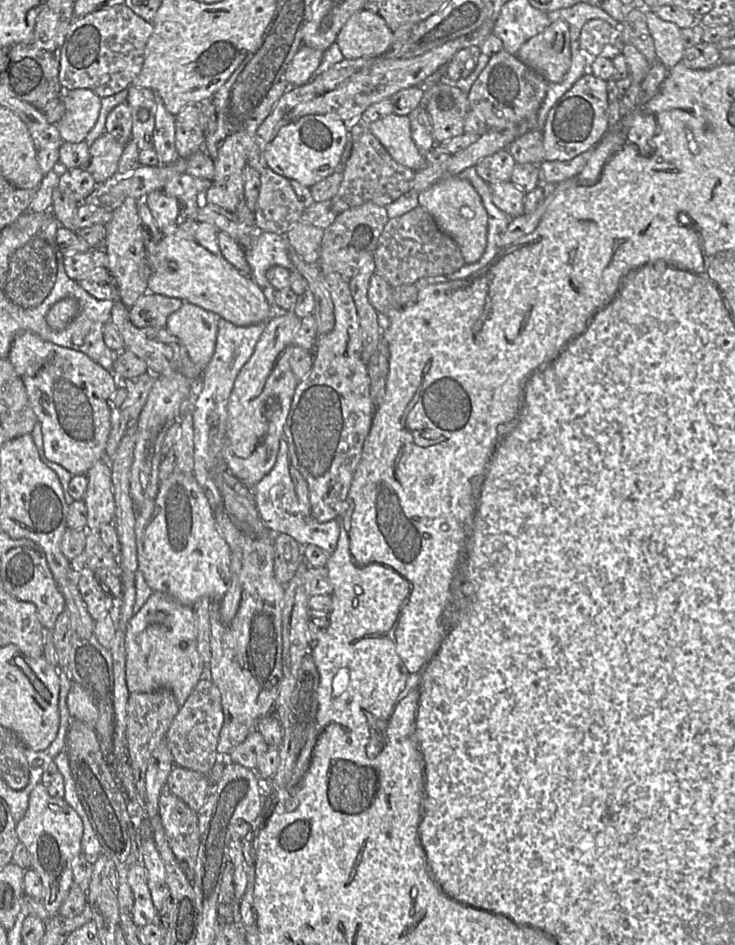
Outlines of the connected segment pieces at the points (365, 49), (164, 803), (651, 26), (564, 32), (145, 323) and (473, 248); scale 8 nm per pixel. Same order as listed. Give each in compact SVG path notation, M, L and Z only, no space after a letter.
M365 9L351 15L335 39L345 59L379 57L392 41L393 32L385 20Z
M164 786L159 797L159 816L165 829L169 846L185 872L187 878L193 881L197 855L200 845L200 832L198 827L198 813L193 811L184 801L176 797Z
M640 9L640 10L645 10L647 26L654 41L656 57L659 62L661 62L668 70L670 70L676 64L681 62L684 51L685 51L685 46L683 44L683 40L680 34L681 28L679 28L676 24L672 22L667 22L667 21L662 20L651 9Z
M556 21L523 43L516 57L548 83L562 82L571 66L570 33L565 21Z
M148 292L128 308L131 323L138 327L165 327L168 317L183 304L178 298L171 298Z
M457 175L442 178L418 193L418 203L433 217L439 230L457 243L466 264L475 263L482 257L487 247L488 215L481 197L468 180Z

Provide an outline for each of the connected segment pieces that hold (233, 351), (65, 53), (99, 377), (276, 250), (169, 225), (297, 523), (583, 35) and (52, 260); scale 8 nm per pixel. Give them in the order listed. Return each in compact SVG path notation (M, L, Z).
M224 319L218 321L218 333L213 355L206 365L202 380L191 383L191 396L195 397L192 411L194 431L194 472L213 510L223 510L223 498L213 481L212 471L221 457L226 433L227 406L237 375L251 357L266 323L236 326Z
M125 3L74 19L61 48L59 68L61 87L64 91L77 88L90 89L101 99L128 88L142 69L145 46L152 32L153 25L136 15Z
M30 331L16 335L7 359L23 380L29 404L41 425L45 457L72 475L85 475L97 460L103 458L111 428L110 398L118 388L118 377L86 354L43 340Z
M258 230L251 248L245 249L246 260L252 271L250 278L263 291L272 310L277 310L274 303L276 289L269 283L267 271L273 266L280 266L290 273L299 273L288 256L289 246L284 236Z
M161 190L153 191L144 197L159 229L164 233L174 232L179 219L177 198L168 196Z
M285 437L280 439L279 450L275 465L254 488L254 496L260 517L267 528L274 534L284 533L294 538L301 546L316 545L329 555L338 543L340 528L337 520L318 522L311 510L306 508L298 499L289 472L290 460L288 445Z
M601 19L586 22L580 32L579 46L588 58L620 54L624 45L620 41L620 28L612 27Z
M34 237L26 245L17 249L9 259L9 270L5 284L5 294L10 301L23 308L36 307L51 292L59 264L63 264L64 256L55 241L47 241Z

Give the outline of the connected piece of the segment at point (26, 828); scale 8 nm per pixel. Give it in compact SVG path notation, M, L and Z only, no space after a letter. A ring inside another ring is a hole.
M38 783L30 793L29 804L23 818L16 823L16 833L19 842L24 844L30 854L31 869L40 877L43 885L42 903L50 916L59 914L60 907L74 883L72 861L81 852L81 840L84 826L79 814L65 801L64 798L55 798L49 795L47 786Z

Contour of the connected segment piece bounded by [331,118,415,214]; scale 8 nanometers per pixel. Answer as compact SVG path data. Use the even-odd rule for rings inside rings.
M362 118L347 126L352 139L352 152L343 171L343 180L336 195L331 199L337 214L371 202L381 207L394 202L408 190L414 171L396 163L369 128L369 123Z

